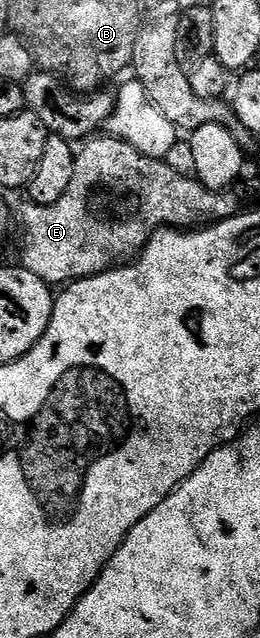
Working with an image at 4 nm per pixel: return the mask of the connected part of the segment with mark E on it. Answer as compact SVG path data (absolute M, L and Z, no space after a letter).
M112 137L97 138L90 138L84 144L86 147L77 151L75 174L71 177L71 185L68 187L67 193L63 193L63 197L59 197L59 201L55 201L55 205L39 205L38 203L26 202L24 204L25 208L21 211L21 259L19 259L19 263L20 266L26 267L31 273L35 273L35 277L39 277L45 283L68 285L76 280L89 279L93 275L98 275L104 271L112 271L115 267L123 267L127 263L132 263L141 254L141 250L149 244L149 238L156 231L162 229L200 229L209 226L211 223L222 223L225 219L230 219L232 215L238 214L236 190L212 191L207 189L195 177L175 173L175 170L171 169L164 159L152 159L143 153L139 153L139 149L127 145L127 141Z

